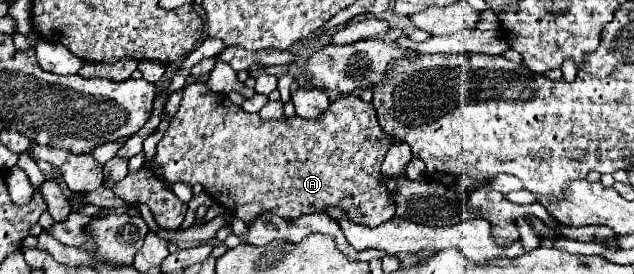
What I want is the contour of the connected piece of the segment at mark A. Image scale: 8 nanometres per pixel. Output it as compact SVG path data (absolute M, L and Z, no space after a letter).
M202 82L188 84L182 92L184 96L180 110L162 136L154 158L154 164L162 168L168 182L184 182L188 186L202 184L214 200L224 202L224 206L246 224L262 212L272 212L276 216L294 220L302 214L324 212L328 206L340 206L352 220L372 228L394 218L396 206L380 180L380 166L390 146L400 144L402 140L392 136L388 138L388 134L380 128L376 110L370 102L348 94L330 102L328 110L312 120L300 116L262 120L258 114L248 114L240 106L232 104L228 96L214 94Z

